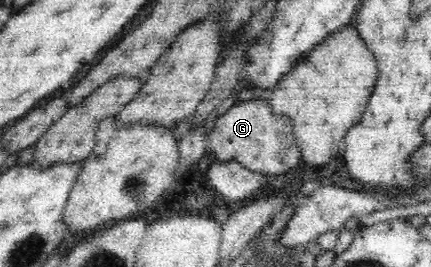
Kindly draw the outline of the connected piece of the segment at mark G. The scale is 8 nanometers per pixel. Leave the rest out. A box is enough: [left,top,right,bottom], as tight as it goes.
[207,96,303,176]

